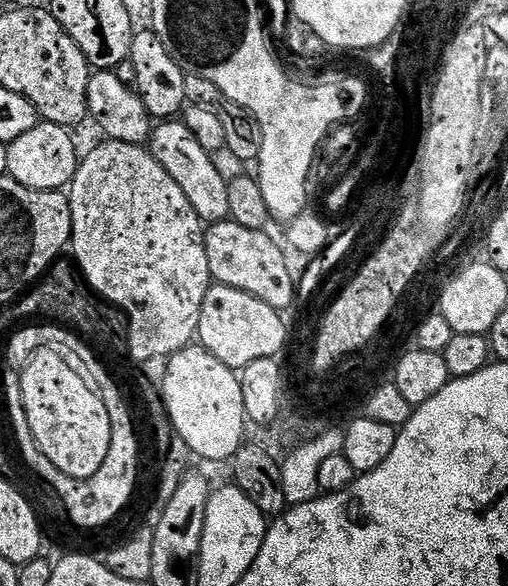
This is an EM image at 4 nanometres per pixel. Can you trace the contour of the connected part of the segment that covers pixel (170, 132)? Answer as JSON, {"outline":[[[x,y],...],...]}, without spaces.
{"outline":[[[164,119],[153,128],[150,138],[150,152],[153,157],[158,159],[158,163],[162,163],[162,167],[166,167],[166,171],[178,183],[178,187],[182,187],[182,191],[186,195],[186,199],[190,199],[190,207],[194,207],[194,211],[200,216],[201,221],[211,223],[214,221],[223,221],[230,214],[230,195],[228,194],[228,181],[226,177],[220,174],[218,166],[212,162],[210,154],[204,150],[202,142],[196,138],[196,133],[188,125],[183,125],[180,119]]]}

